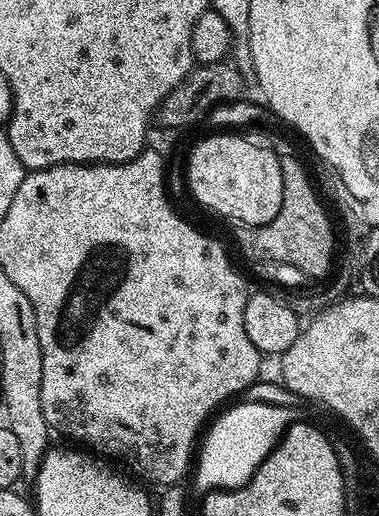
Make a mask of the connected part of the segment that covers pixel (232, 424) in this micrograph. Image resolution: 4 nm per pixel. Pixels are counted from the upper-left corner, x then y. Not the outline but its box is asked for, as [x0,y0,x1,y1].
[192,403,287,497]

